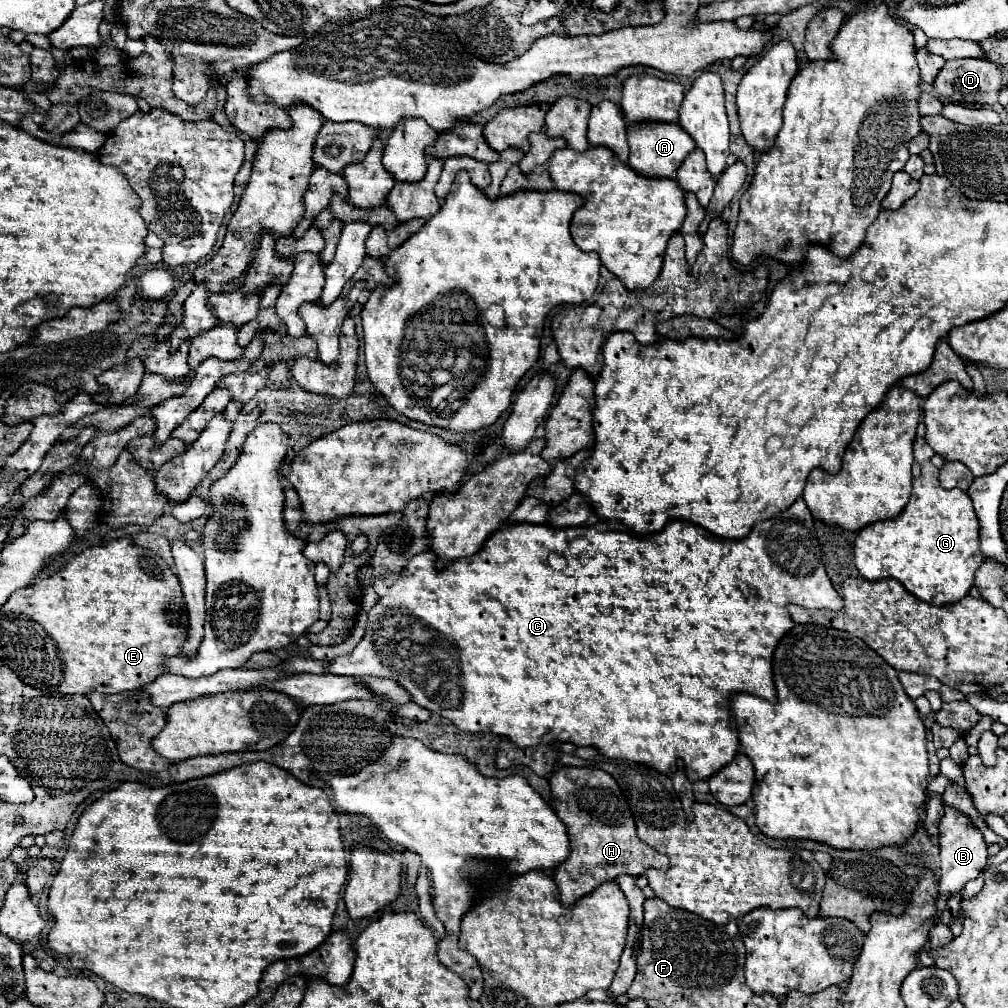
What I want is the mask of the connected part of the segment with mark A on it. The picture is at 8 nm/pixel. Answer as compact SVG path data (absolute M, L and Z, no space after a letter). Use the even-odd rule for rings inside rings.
M641 122L627 128L627 140L629 140L629 160L627 164L635 168L639 174L647 176L675 176L675 170L681 166L685 156L695 148L693 138L679 128L679 124L663 124L663 122Z

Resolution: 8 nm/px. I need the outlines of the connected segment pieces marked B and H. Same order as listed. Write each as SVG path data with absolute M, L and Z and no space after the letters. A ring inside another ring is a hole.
M945 806L945 816L939 824L939 852L941 852L941 876L939 876L939 892L953 896L963 890L969 880L975 880L987 864L987 844L983 834L969 824L967 816L951 806Z
M563 766L551 776L549 784L553 792L551 806L567 826L571 844L569 858L553 870L561 904L573 904L581 896L593 892L601 882L615 880L623 872L641 876L647 868L669 868L667 856L661 856L655 848L637 838L635 820L619 792L619 784L605 770L587 768L587 782L575 782L569 778L569 768Z

